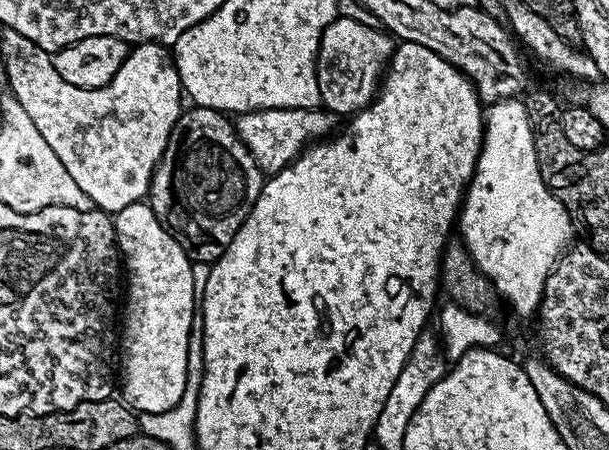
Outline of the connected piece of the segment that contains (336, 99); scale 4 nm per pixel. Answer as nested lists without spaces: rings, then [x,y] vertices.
[[[341,16],[335,18],[322,33],[318,49],[318,83],[322,106],[334,116],[353,116],[370,105],[380,89],[395,49],[395,39],[378,26]]]

